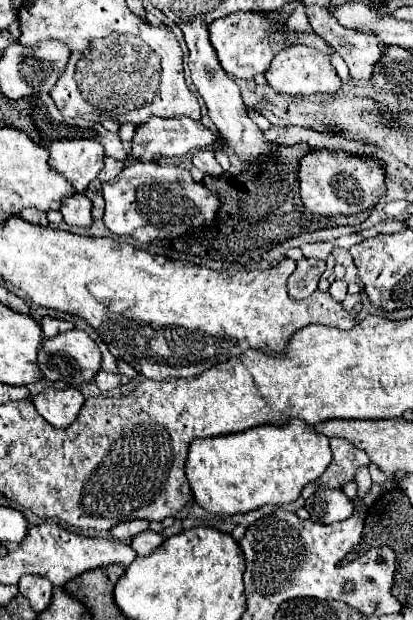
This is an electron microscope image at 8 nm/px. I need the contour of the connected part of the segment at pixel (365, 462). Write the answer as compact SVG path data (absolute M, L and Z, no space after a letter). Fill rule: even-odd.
M343 438L331 440L331 452L333 452L333 460L329 468L323 472L323 476L317 478L321 490L341 488L345 482L355 480L355 472L361 466L369 466L369 456Z

